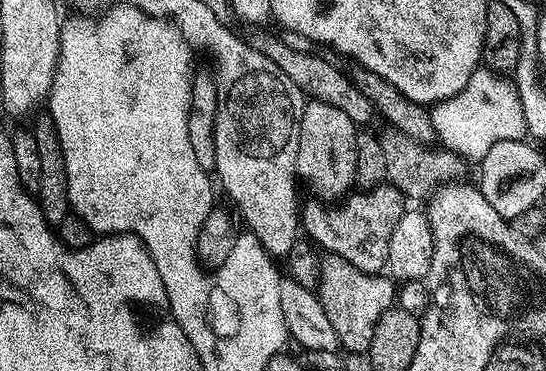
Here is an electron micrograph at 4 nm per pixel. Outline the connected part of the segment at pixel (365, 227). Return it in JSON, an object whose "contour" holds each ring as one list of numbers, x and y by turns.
{"contour":[[389,184,355,194,358,195,351,195,342,208,330,210,315,220,310,230,311,239,318,246,320,244,323,251,344,258,358,270,379,275,386,268,392,232,402,215,408,211,408,200]]}

